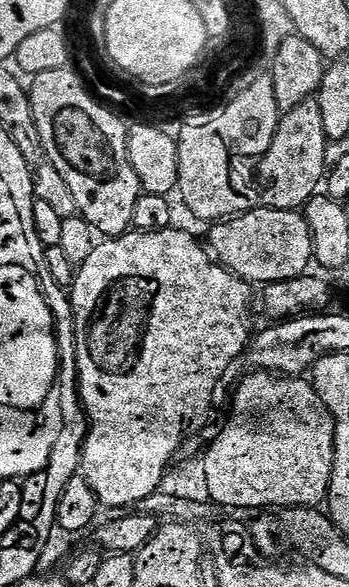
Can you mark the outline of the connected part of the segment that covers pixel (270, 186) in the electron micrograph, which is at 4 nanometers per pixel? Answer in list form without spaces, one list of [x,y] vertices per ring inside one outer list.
[[[308,101],[290,108],[279,120],[273,145],[257,163],[259,179],[263,182],[262,202],[282,211],[306,208],[307,202],[320,194],[329,174],[327,146],[329,140],[325,133],[325,121],[321,121],[318,102]]]

